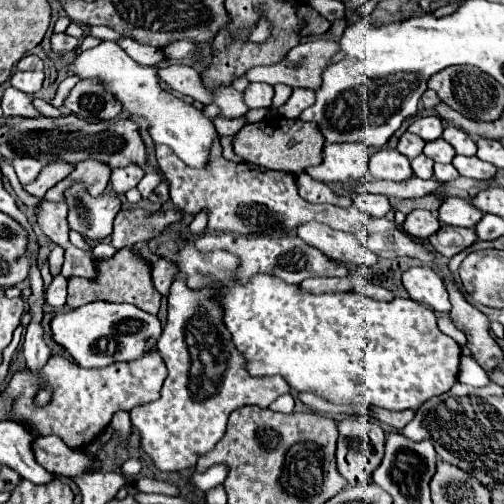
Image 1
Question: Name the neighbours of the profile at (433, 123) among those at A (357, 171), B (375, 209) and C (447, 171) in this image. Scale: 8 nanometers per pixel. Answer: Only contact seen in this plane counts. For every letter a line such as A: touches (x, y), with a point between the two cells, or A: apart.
A: apart
B: apart
C: apart

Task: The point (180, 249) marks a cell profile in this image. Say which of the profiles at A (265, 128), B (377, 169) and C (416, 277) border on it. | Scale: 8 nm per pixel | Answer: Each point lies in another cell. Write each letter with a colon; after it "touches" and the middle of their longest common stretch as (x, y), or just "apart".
A: apart
B: apart
C: touches (424, 305)

